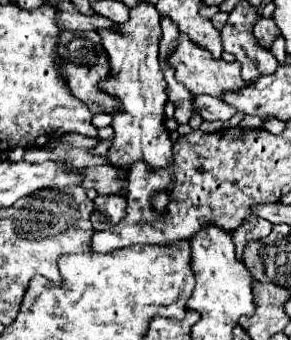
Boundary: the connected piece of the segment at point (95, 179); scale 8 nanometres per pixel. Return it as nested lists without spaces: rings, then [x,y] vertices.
[[[106,165],[82,167],[76,171],[80,171],[80,175],[82,175],[82,187],[84,189],[96,189],[98,195],[122,193],[128,185],[128,181],[120,183],[120,179],[116,179],[116,171],[112,171],[112,167],[106,167]]]

